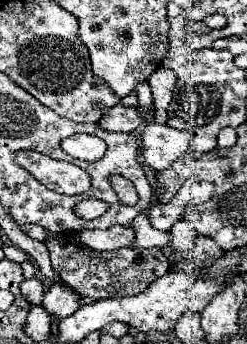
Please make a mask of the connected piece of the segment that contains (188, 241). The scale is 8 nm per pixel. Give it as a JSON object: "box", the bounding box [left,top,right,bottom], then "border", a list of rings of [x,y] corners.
{"box":[170,220,198,252],"border":[[[178,220],[172,228],[170,228],[170,236],[172,236],[172,246],[178,252],[190,252],[194,248],[194,238],[198,236],[198,232],[192,228],[190,222],[186,220]]]}

